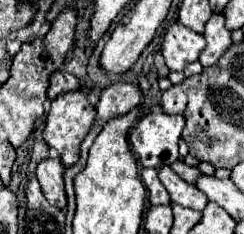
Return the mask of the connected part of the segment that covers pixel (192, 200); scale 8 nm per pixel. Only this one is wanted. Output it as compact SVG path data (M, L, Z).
M168 166L160 168L158 178L164 184L164 188L168 190L170 200L174 204L180 204L180 206L186 206L192 210L204 210L204 206L208 204L208 198L196 186L180 180L180 176L176 176L172 172L172 168L168 168Z

